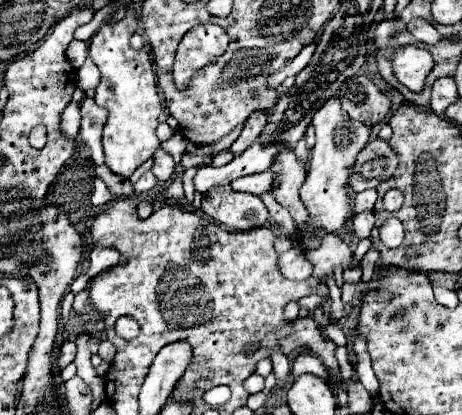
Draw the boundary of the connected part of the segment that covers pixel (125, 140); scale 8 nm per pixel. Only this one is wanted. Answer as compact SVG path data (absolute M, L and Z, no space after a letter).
M130 18L112 22L112 24L106 22L90 38L90 44L88 44L88 52L102 74L94 100L96 104L108 110L108 120L106 120L104 138L102 138L106 166L124 178L128 178L160 146L160 140L156 138L154 130L158 126L158 114L162 112L160 96L156 90L156 76L152 72L148 52L130 48L132 32L134 32L134 26Z

